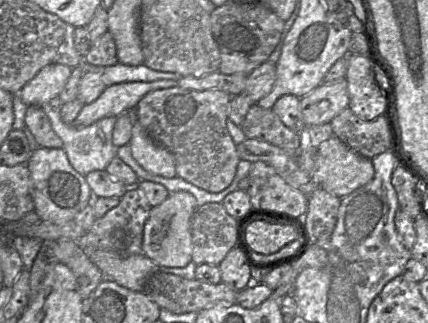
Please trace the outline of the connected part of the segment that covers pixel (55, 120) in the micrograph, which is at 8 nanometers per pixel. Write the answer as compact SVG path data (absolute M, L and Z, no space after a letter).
M59 97L51 99L43 104L41 108L48 116L52 129L63 142L63 149L67 154L71 166L82 176L97 170L105 170L111 160L117 155L117 147L112 142L113 128L117 117L105 117L93 124L76 128L62 121L60 112L63 104Z

